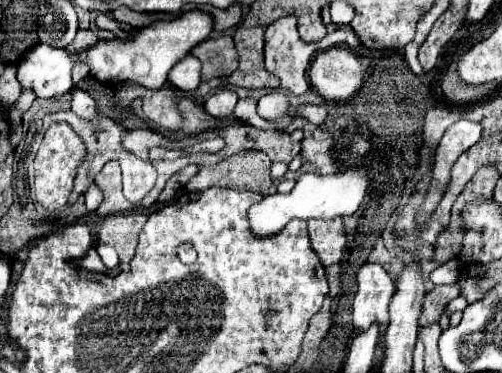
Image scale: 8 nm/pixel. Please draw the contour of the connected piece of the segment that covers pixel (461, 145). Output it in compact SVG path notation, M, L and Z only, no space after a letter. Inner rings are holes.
M458 120L452 126L448 126L434 154L434 174L432 174L434 180L428 194L428 202L418 212L418 220L416 220L418 226L422 226L428 220L428 216L434 210L434 204L438 204L438 200L442 198L446 182L450 180L450 168L456 162L456 158L472 144L476 144L480 136L482 136L482 126L468 120Z

